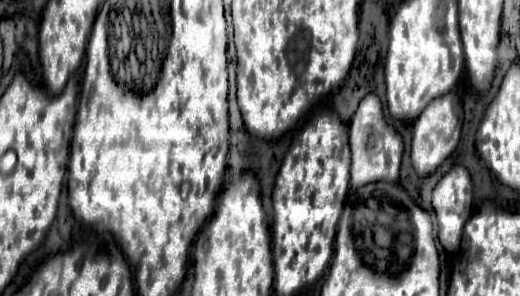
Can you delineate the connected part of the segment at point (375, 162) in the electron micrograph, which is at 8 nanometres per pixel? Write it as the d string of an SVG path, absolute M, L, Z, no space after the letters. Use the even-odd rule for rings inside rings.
M369 93L357 107L349 125L349 147L351 147L351 187L363 187L365 183L377 183L377 179L397 181L399 165L403 157L401 135L385 123L381 101L375 93ZM369 139L373 145L369 147Z

